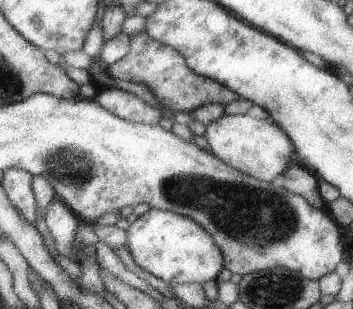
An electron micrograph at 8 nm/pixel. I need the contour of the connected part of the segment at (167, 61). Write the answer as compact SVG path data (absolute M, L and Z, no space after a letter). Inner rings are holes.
M138 33L129 36L129 52L110 64L105 66L107 73L113 78L144 84L152 93L152 96L161 101L165 109L175 112L190 113L194 108L211 103L219 103L225 106L228 102L239 100L239 95L229 90L216 80L195 74L186 64L185 59L174 51L173 48L165 46L153 40L147 33Z

